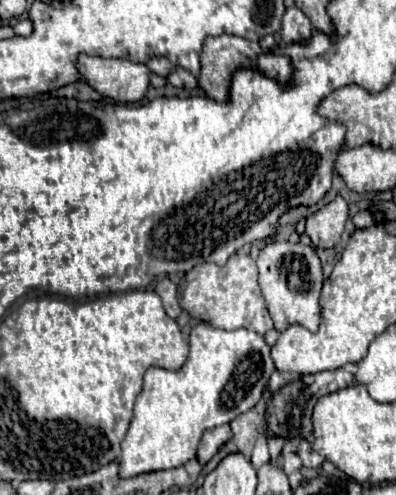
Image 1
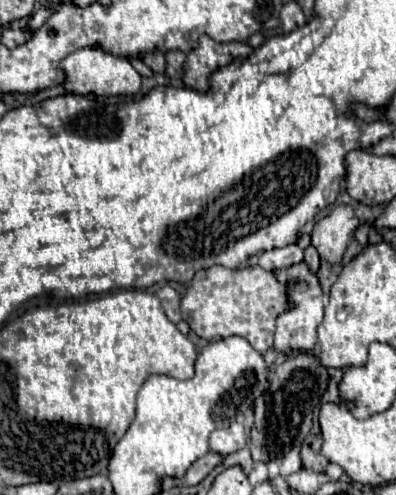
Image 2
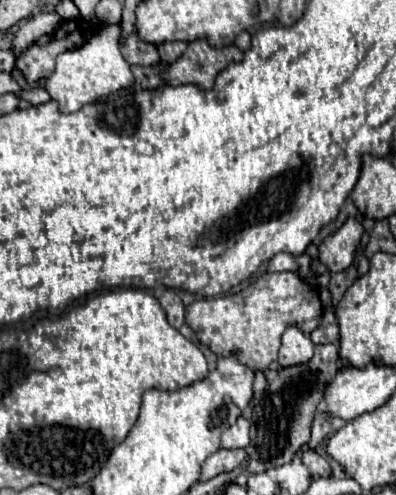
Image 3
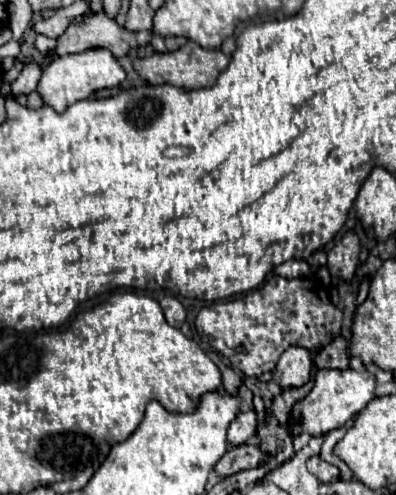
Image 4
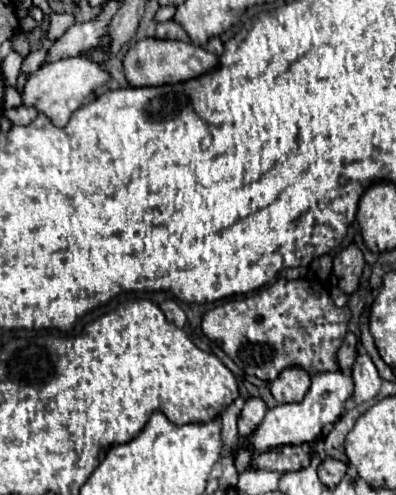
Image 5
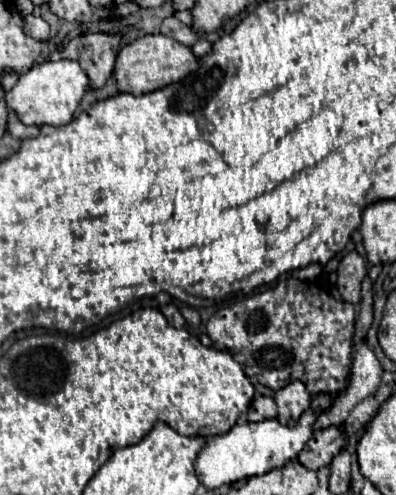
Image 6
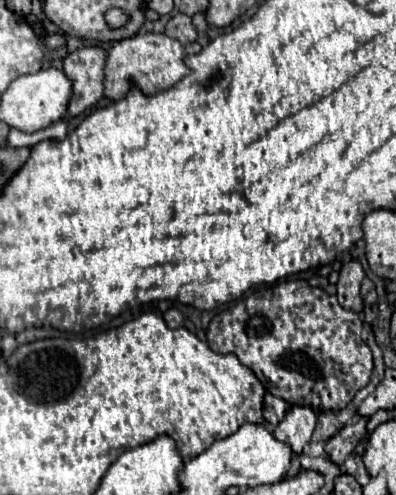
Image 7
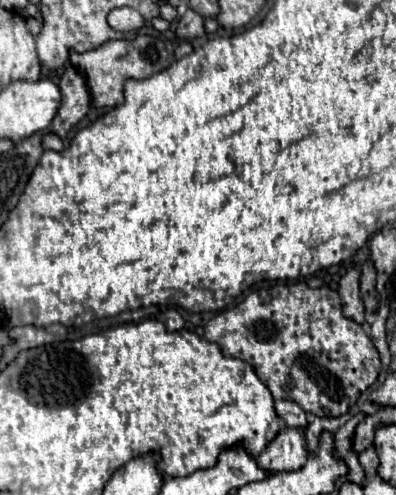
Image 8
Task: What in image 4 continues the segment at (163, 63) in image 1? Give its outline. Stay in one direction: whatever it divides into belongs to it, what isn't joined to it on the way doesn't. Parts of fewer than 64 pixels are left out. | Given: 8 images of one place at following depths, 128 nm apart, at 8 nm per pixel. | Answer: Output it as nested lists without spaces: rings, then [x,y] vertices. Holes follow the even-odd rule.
[[[98,12],[90,18],[84,18],[72,26],[58,38],[58,46],[52,50],[58,56],[84,52],[88,48],[108,48],[116,58],[122,58],[136,46],[148,46],[152,33],[148,31],[127,32],[119,27],[104,12]]]

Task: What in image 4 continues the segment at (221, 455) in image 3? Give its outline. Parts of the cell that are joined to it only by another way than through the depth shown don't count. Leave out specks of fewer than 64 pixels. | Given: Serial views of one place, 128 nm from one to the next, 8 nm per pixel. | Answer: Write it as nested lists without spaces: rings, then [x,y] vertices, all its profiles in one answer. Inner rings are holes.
[[[250,442],[250,444],[228,448],[226,454],[216,462],[214,472],[224,478],[224,476],[232,476],[240,470],[256,468],[256,466],[262,464],[262,460],[264,460],[264,454],[260,452],[258,444],[252,446],[252,442]]]

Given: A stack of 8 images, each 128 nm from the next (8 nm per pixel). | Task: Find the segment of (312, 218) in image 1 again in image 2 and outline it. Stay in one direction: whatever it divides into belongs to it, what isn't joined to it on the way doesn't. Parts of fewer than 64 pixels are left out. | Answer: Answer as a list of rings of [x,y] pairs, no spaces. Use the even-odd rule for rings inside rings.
[[[338,204],[330,210],[328,216],[314,224],[312,246],[318,250],[320,258],[336,264],[342,260],[342,254],[358,224],[360,220],[354,216],[354,210],[348,204]]]

